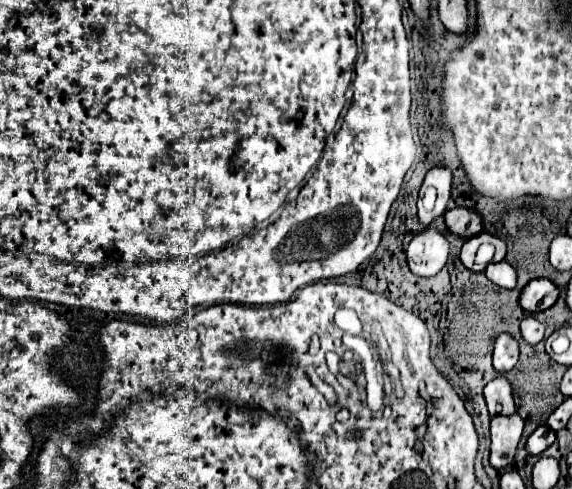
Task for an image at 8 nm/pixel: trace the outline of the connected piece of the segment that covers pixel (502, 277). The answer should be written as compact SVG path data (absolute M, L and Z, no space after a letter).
M497 262L497 264L489 264L489 268L485 270L485 276L493 282L493 284L497 284L497 286L501 286L501 288L515 288L517 286L517 270L515 270L515 266L511 266L509 262Z

